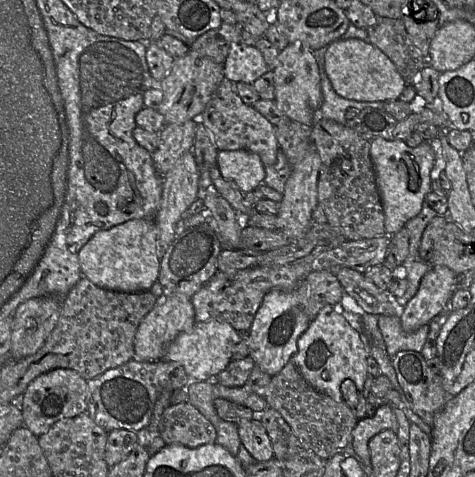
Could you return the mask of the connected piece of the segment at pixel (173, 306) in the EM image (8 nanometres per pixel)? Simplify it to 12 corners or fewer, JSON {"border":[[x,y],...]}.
{"border":[[158,298],[141,320],[134,360],[162,360],[196,324],[191,298]]}

